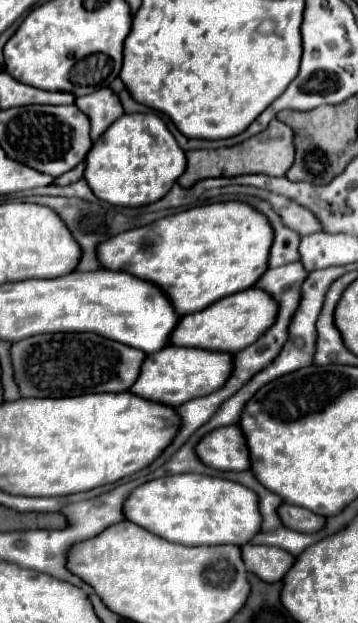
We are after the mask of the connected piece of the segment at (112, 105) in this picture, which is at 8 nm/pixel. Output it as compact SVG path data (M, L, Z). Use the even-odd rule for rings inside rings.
M112 88L96 90L88 96L76 98L76 106L80 106L80 110L84 110L84 114L90 118L92 140L96 140L116 118L124 114L120 98Z

